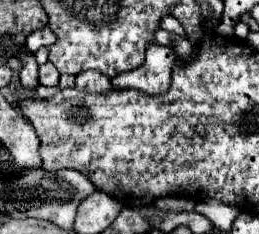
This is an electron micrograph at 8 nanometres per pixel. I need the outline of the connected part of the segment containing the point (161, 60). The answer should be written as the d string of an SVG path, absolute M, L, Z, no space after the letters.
M151 44L145 52L145 64L111 80L113 88L139 88L149 94L161 94L169 88L171 66L177 60L169 46Z

